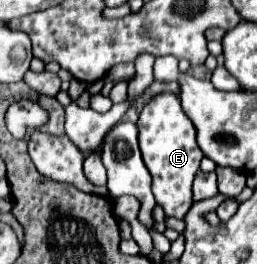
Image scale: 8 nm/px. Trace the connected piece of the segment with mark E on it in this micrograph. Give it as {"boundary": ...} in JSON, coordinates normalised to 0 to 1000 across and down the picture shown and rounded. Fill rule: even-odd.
{"boundary":[[[642,341],[595,364],[549,417],[541,455],[541,561],[556,583],[556,614],[595,667],[595,742],[611,773],[642,788],[650,818],[720,826],[743,788],[743,697],[759,652],[774,644],[774,614],[790,576],[759,530],[759,477],[735,439],[712,424],[696,364]]]}

